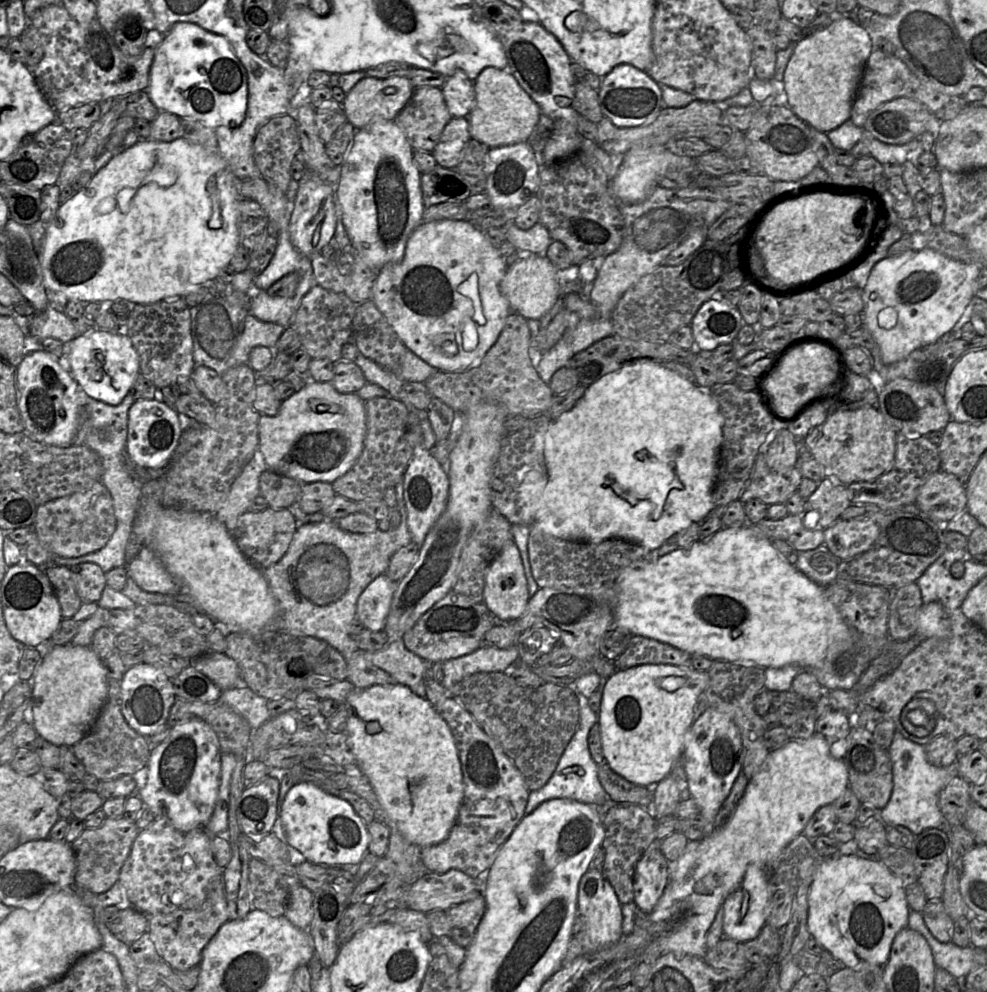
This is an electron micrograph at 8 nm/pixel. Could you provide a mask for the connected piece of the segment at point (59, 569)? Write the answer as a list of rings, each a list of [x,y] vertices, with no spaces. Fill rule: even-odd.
[[[55,564],[44,570],[55,591],[63,618],[73,617],[79,610],[82,600],[77,593],[75,575],[71,567]]]

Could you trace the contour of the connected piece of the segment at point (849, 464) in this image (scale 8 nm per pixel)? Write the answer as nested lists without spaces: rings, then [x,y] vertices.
[[[877,407],[833,411],[825,422],[815,427],[802,441],[812,457],[821,464],[824,475],[848,485],[872,481],[887,473],[896,454],[896,431]]]

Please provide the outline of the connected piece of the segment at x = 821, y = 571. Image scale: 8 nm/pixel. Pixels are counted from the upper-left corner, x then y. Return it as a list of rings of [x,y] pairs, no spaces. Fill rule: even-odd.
[[[823,543],[815,549],[798,552],[796,569],[821,587],[837,580],[840,560]]]

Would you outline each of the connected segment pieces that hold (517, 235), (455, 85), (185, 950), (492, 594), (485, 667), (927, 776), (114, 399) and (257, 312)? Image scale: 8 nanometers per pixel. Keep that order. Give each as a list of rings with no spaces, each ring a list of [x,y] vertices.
[[[514,222],[505,223],[503,226],[507,229],[507,240],[510,241],[522,255],[544,255],[553,240],[548,229],[540,222],[537,222],[527,230],[518,228]]]
[[[463,70],[447,77],[441,88],[446,106],[452,117],[468,117],[475,104],[473,81]]]
[[[223,877],[219,881],[211,881],[207,897],[199,908],[148,917],[148,932],[154,940],[156,950],[174,971],[184,972],[199,965],[204,948],[221,926],[230,920]]]
[[[512,540],[504,545],[486,572],[483,602],[497,620],[515,621],[524,614],[529,600],[530,595],[521,555]]]
[[[517,645],[508,648],[490,646],[447,660],[441,664],[444,687],[451,689],[465,677],[478,672],[504,673],[518,661],[518,653]]]
[[[895,731],[889,748],[892,763],[893,790],[891,797],[881,810],[878,818],[886,826],[904,826],[918,835],[926,829],[937,828],[950,831],[951,825],[939,807],[939,794],[948,782],[958,775],[958,762],[946,767],[932,765],[926,756],[925,745],[915,743]]]
[[[98,328],[71,341],[68,363],[68,371],[81,389],[90,398],[109,405],[122,402],[140,372],[139,357],[129,337]]]
[[[303,275],[291,297],[271,296],[267,290],[256,290],[252,293],[250,314],[264,323],[273,323],[285,328],[290,327],[303,297],[314,286],[315,277],[314,282],[309,282],[309,275]]]

